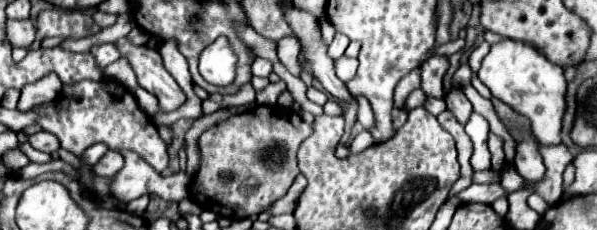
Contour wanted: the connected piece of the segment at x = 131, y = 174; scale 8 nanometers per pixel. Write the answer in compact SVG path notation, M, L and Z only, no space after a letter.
M123 152L123 156L125 156L125 166L115 174L115 180L111 184L111 194L117 201L128 203L145 194L145 178L159 178L159 174L143 158L139 158L137 154Z

